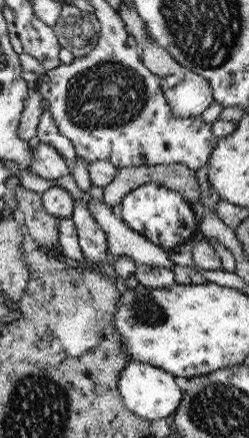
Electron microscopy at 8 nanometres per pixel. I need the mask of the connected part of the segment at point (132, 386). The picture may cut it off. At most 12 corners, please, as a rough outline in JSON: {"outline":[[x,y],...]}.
{"outline":[[130,359],[118,377],[124,406],[146,421],[182,401],[175,377]]}

